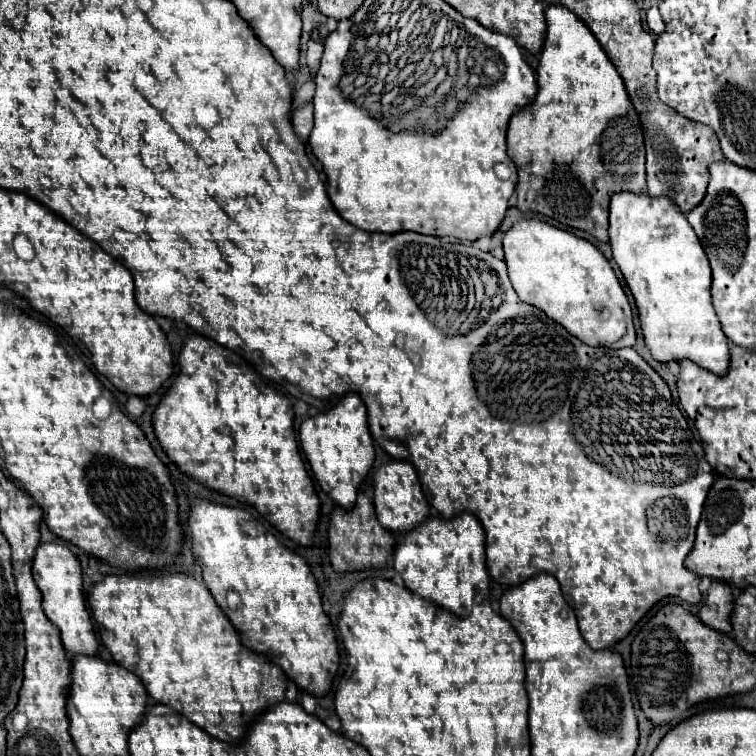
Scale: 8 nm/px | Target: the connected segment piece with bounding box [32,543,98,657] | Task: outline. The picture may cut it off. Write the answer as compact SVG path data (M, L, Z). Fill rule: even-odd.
M44 543L36 549L36 557L32 563L32 573L38 589L42 591L42 609L46 617L60 629L62 645L68 655L98 655L98 639L92 631L94 625L90 621L90 613L84 601L84 587L82 587L82 569L74 553L60 543Z

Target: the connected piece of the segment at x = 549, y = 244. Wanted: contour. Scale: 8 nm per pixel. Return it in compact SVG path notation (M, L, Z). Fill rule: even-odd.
M522 219L504 233L504 253L514 291L566 331L594 347L634 347L636 329L626 293L606 257L590 243L544 221Z

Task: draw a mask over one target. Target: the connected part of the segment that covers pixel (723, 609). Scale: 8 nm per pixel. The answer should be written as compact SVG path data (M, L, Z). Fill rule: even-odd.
M712 581L712 587L706 595L706 601L704 601L698 617L710 629L730 635L732 633L732 623L730 623L732 605L734 605L732 587L722 581Z

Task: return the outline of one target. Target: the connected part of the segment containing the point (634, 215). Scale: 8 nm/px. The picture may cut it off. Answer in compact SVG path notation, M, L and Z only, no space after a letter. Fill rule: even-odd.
M616 193L610 201L610 247L614 261L634 295L644 341L652 357L660 363L688 359L714 375L726 375L730 365L730 343L720 329L720 321L710 301L712 275L708 257L688 219L670 197L656 199L646 193Z

